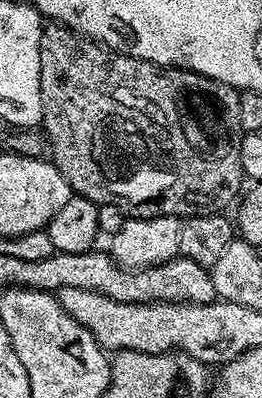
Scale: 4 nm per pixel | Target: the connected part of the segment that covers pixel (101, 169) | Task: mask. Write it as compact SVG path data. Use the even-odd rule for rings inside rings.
M49 23L42 28L39 43L39 63L41 74L41 125L47 138L47 149L51 160L60 173L69 180L74 194L97 202L98 205L114 205L125 213L126 218L135 217L202 217L205 213L221 213L229 204L238 200L242 192L241 181L246 180L243 163L240 161L240 147L243 136L239 119L241 93L216 81L214 77L204 77L192 73L190 69L175 69L153 65L138 57L128 57L125 53L114 53L96 41L82 39L71 29L60 23Z

